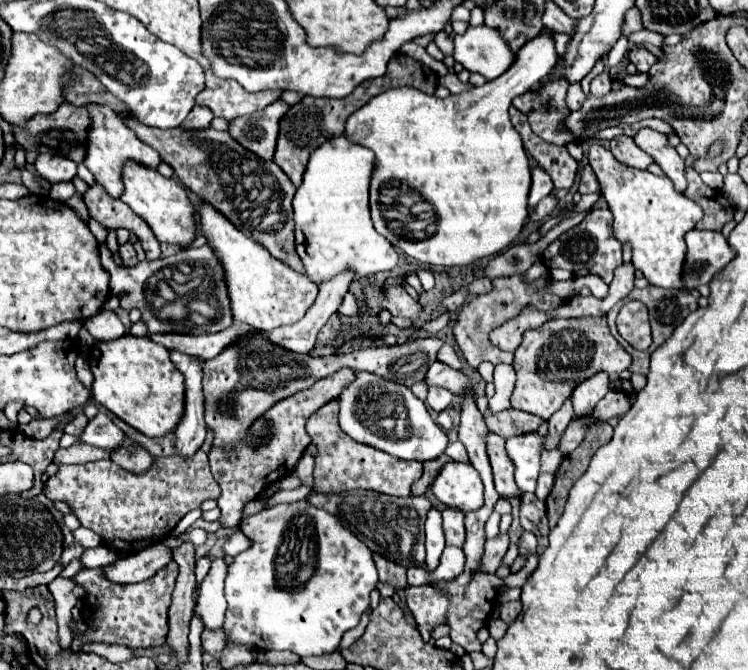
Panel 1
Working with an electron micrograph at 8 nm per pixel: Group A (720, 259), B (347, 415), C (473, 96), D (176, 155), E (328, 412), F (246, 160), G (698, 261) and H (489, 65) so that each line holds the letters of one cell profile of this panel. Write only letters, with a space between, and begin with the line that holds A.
A G
B
C
D F
E
H

